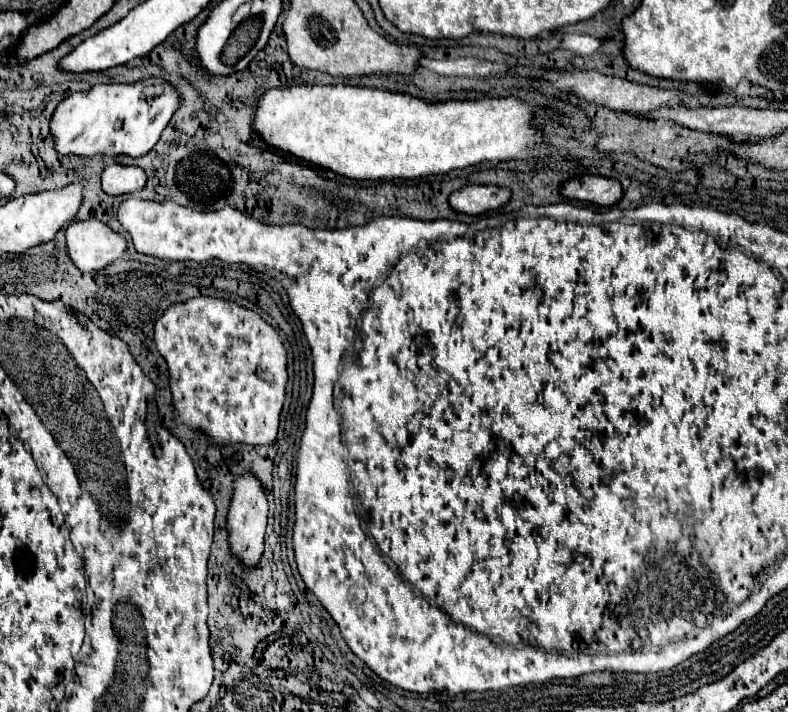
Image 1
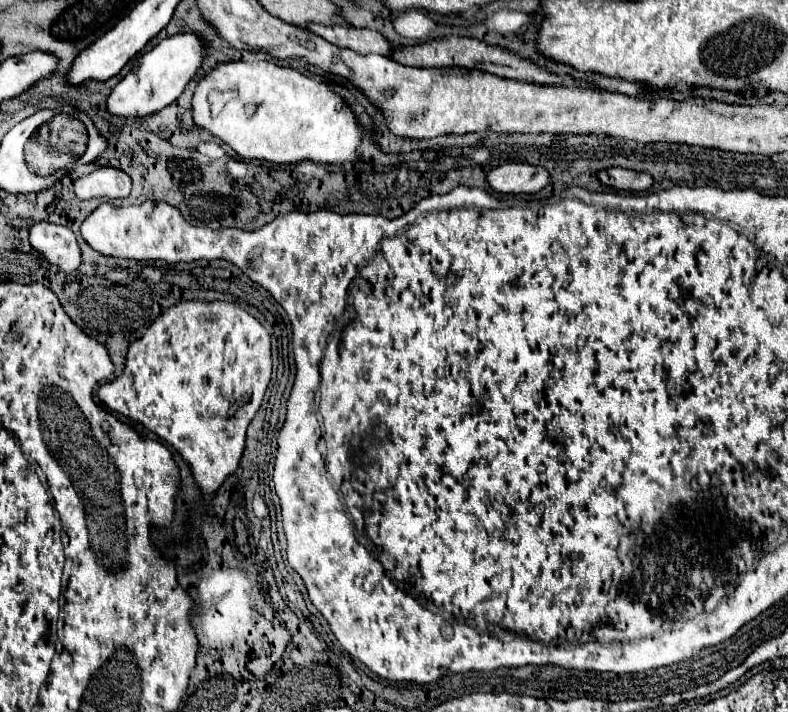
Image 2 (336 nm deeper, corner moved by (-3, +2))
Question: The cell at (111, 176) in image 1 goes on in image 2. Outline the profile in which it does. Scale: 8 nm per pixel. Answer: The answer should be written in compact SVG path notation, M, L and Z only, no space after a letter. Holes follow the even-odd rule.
M102 166L74 182L74 192L80 200L90 198L126 198L132 192L132 178L112 166Z

